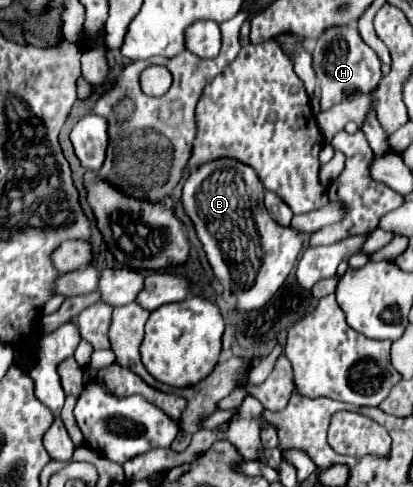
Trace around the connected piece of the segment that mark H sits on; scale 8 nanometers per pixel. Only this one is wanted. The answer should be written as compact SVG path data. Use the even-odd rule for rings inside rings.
M353 25L329 27L319 35L313 49L313 71L319 83L321 111L327 111L333 105L353 97L369 95L379 87L381 81L381 61L377 59L375 51L359 37L359 31Z

